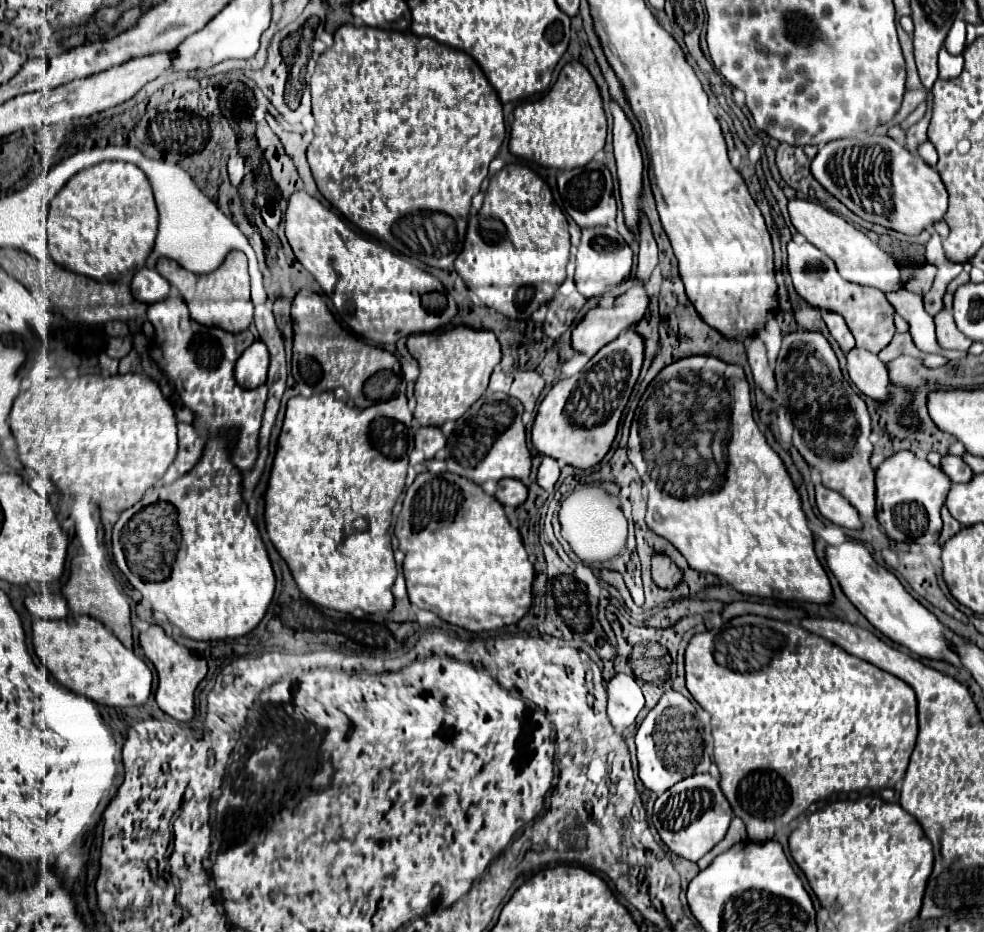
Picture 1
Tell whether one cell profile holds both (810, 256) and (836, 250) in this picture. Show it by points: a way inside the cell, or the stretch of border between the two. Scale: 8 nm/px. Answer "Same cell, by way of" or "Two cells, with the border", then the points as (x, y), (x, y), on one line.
Two cells, with the border (807, 241), (831, 258), (837, 267), (838, 273), (847, 282), (876, 288), (886, 293)

